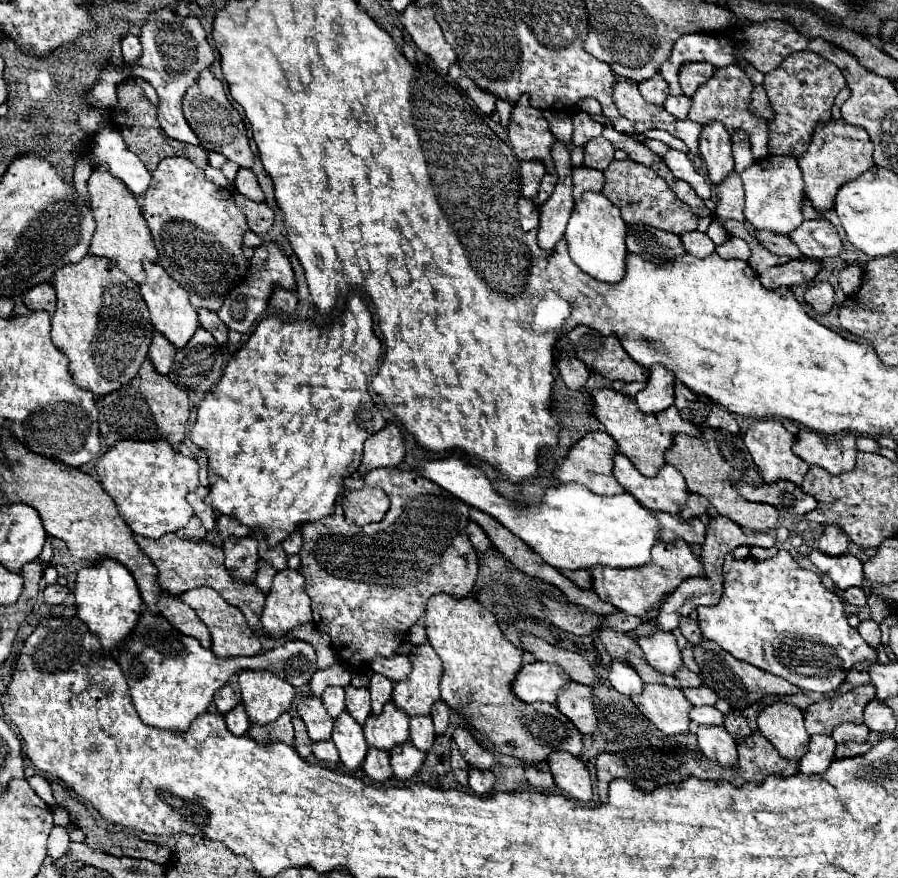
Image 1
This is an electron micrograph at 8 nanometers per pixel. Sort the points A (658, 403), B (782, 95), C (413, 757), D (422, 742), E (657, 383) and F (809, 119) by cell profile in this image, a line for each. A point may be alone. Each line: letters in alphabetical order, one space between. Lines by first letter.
A E
B F
C
D

